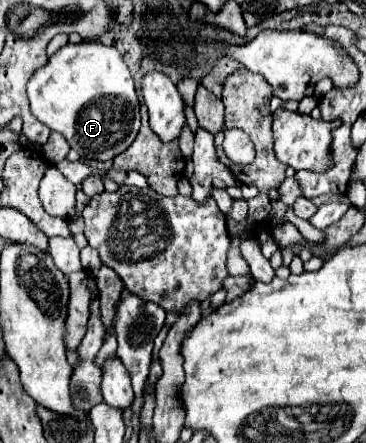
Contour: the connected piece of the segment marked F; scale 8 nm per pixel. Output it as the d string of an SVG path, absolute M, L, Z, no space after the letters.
M81 41L77 45L67 43L65 47L61 47L55 55L49 57L49 61L43 67L39 67L31 75L27 83L27 95L31 103L31 113L51 131L61 133L69 141L71 149L75 149L85 161L107 161L117 157L133 143L141 125L139 99L129 67L125 65L121 53L115 47L103 45L99 41Z

